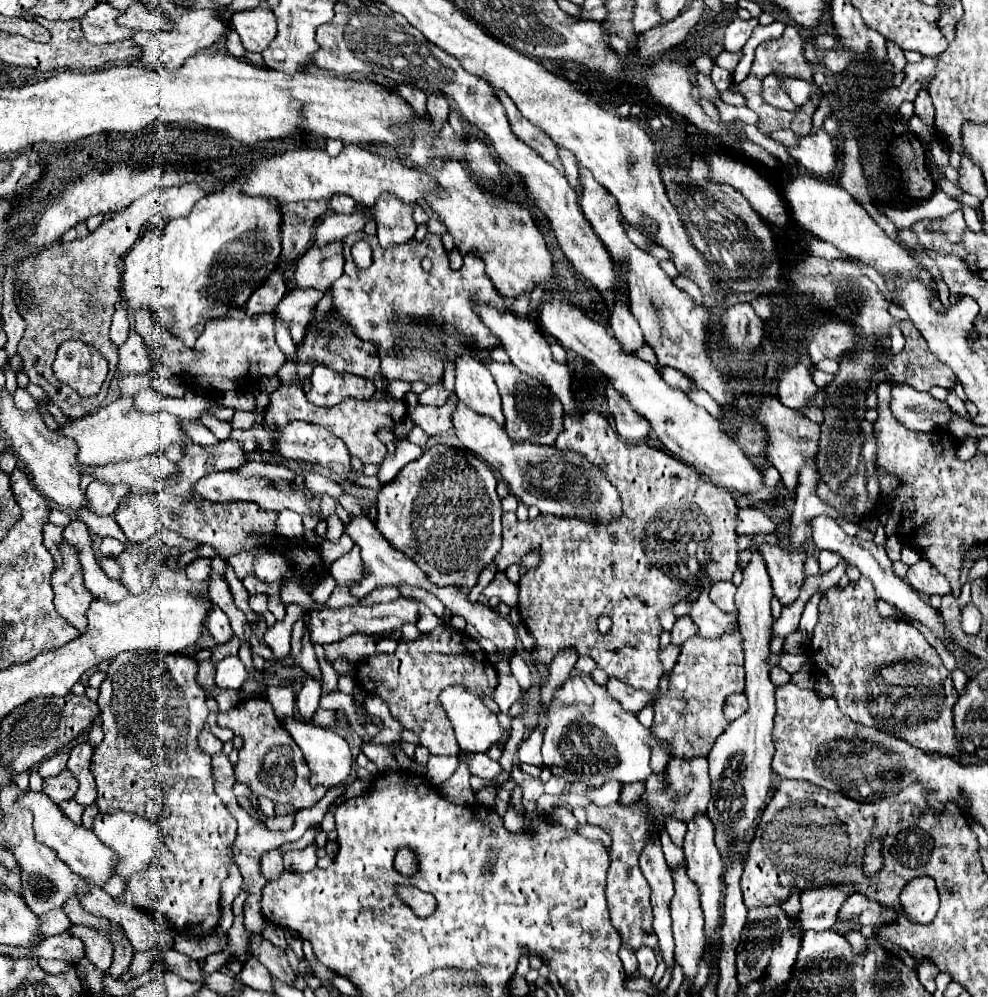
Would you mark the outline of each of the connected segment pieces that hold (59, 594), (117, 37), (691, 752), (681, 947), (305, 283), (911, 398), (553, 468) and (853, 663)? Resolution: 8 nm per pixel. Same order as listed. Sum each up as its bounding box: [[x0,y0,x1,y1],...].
[[52,542,94,634],[82,4,136,44],[652,632,744,758],[670,868,704,980],[296,240,344,292],[892,384,956,432],[452,402,620,522],[806,576,962,760]]

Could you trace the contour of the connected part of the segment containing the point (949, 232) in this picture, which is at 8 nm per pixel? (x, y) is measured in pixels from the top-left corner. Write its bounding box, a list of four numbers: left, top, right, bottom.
[932,210,966,242]

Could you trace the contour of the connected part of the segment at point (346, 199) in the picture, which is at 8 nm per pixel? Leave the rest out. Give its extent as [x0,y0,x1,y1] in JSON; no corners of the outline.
[330,194,356,214]

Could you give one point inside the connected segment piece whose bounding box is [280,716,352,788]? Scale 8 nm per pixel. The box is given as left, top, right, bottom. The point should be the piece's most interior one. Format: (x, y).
(327, 753)

